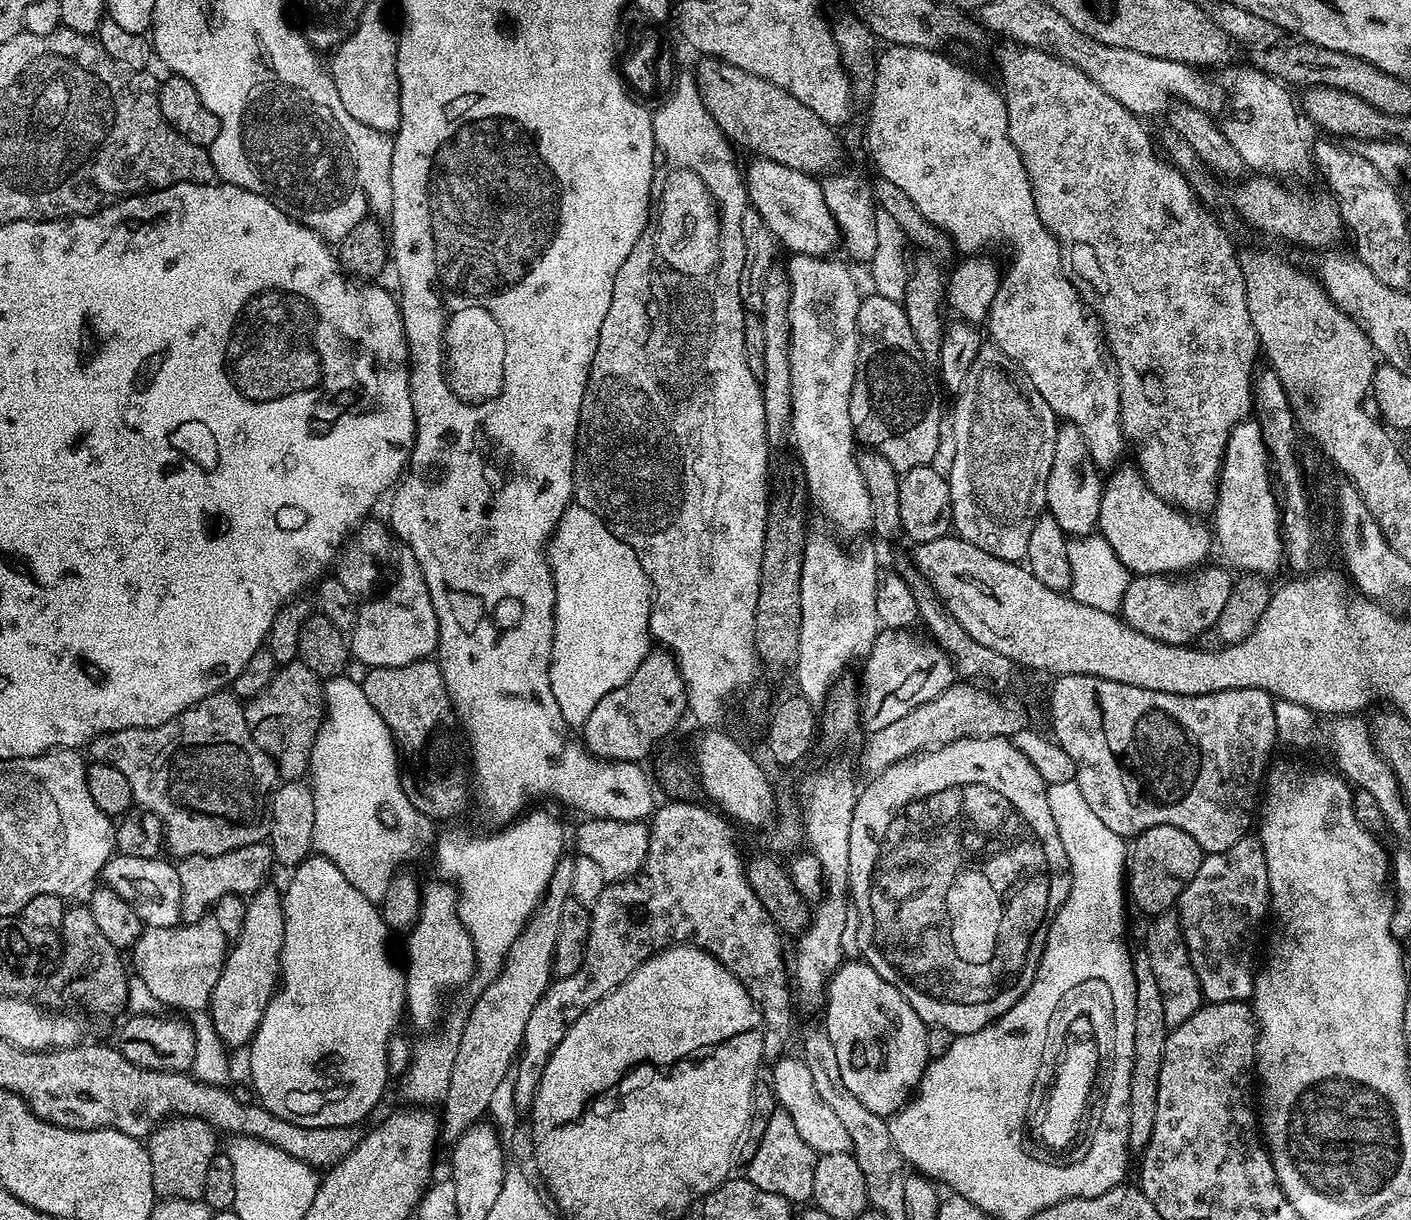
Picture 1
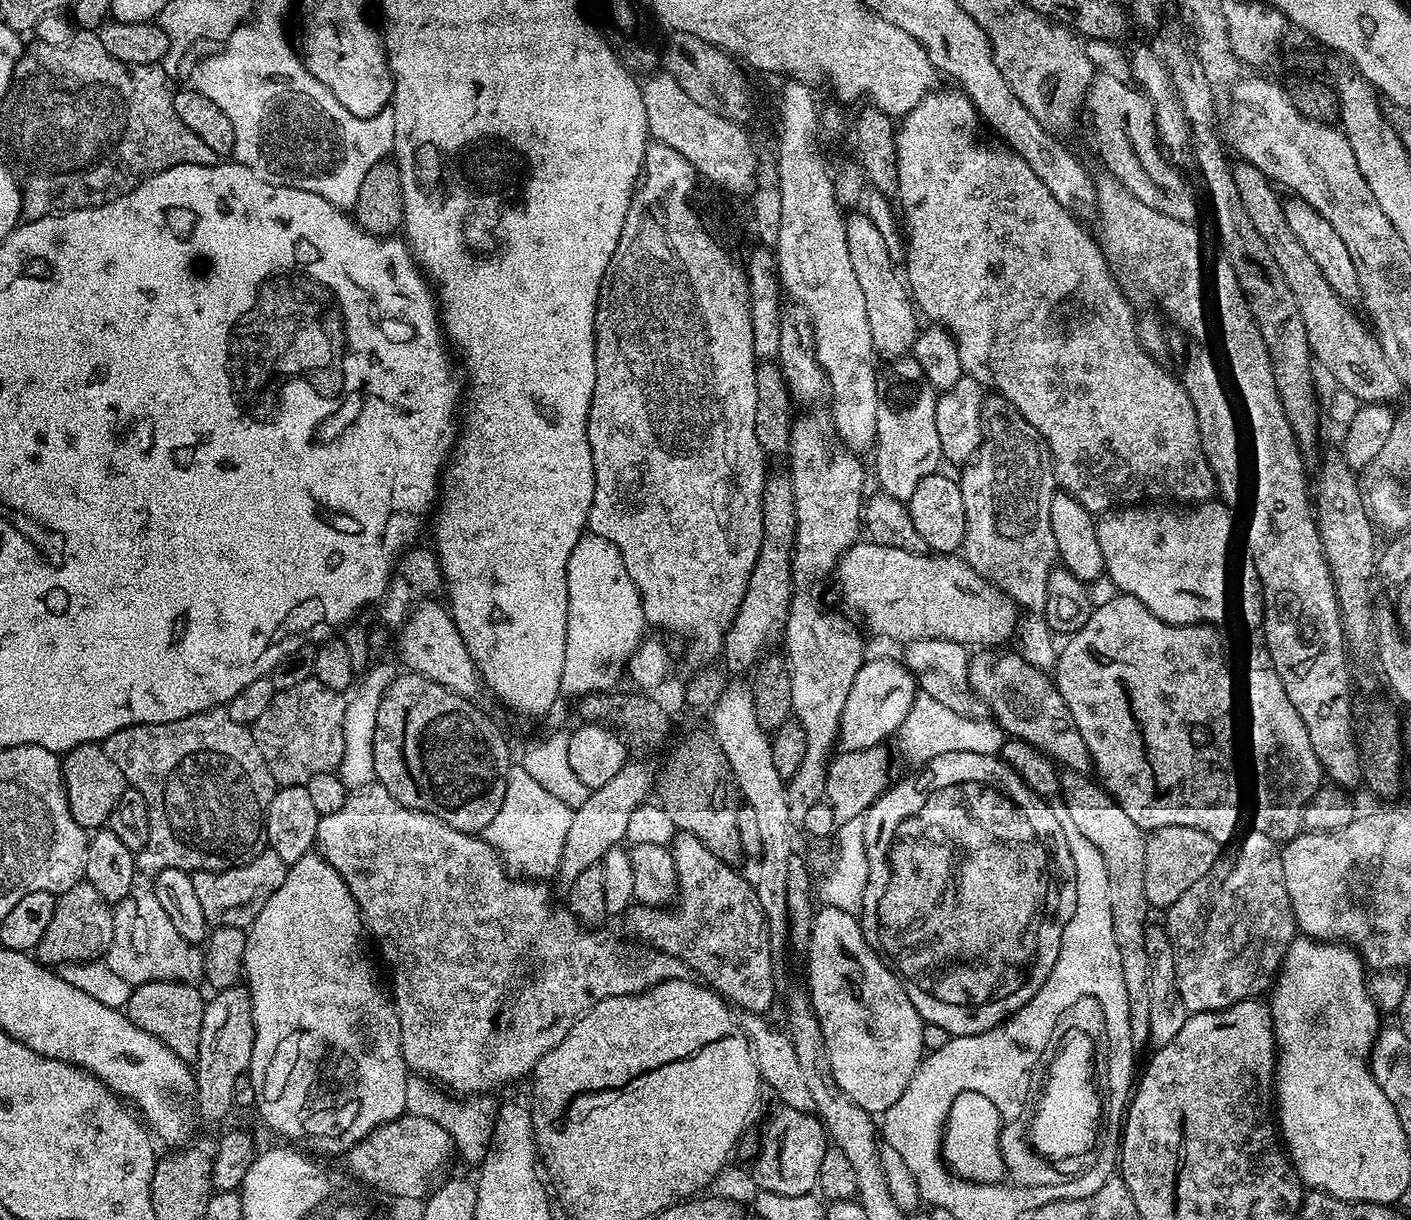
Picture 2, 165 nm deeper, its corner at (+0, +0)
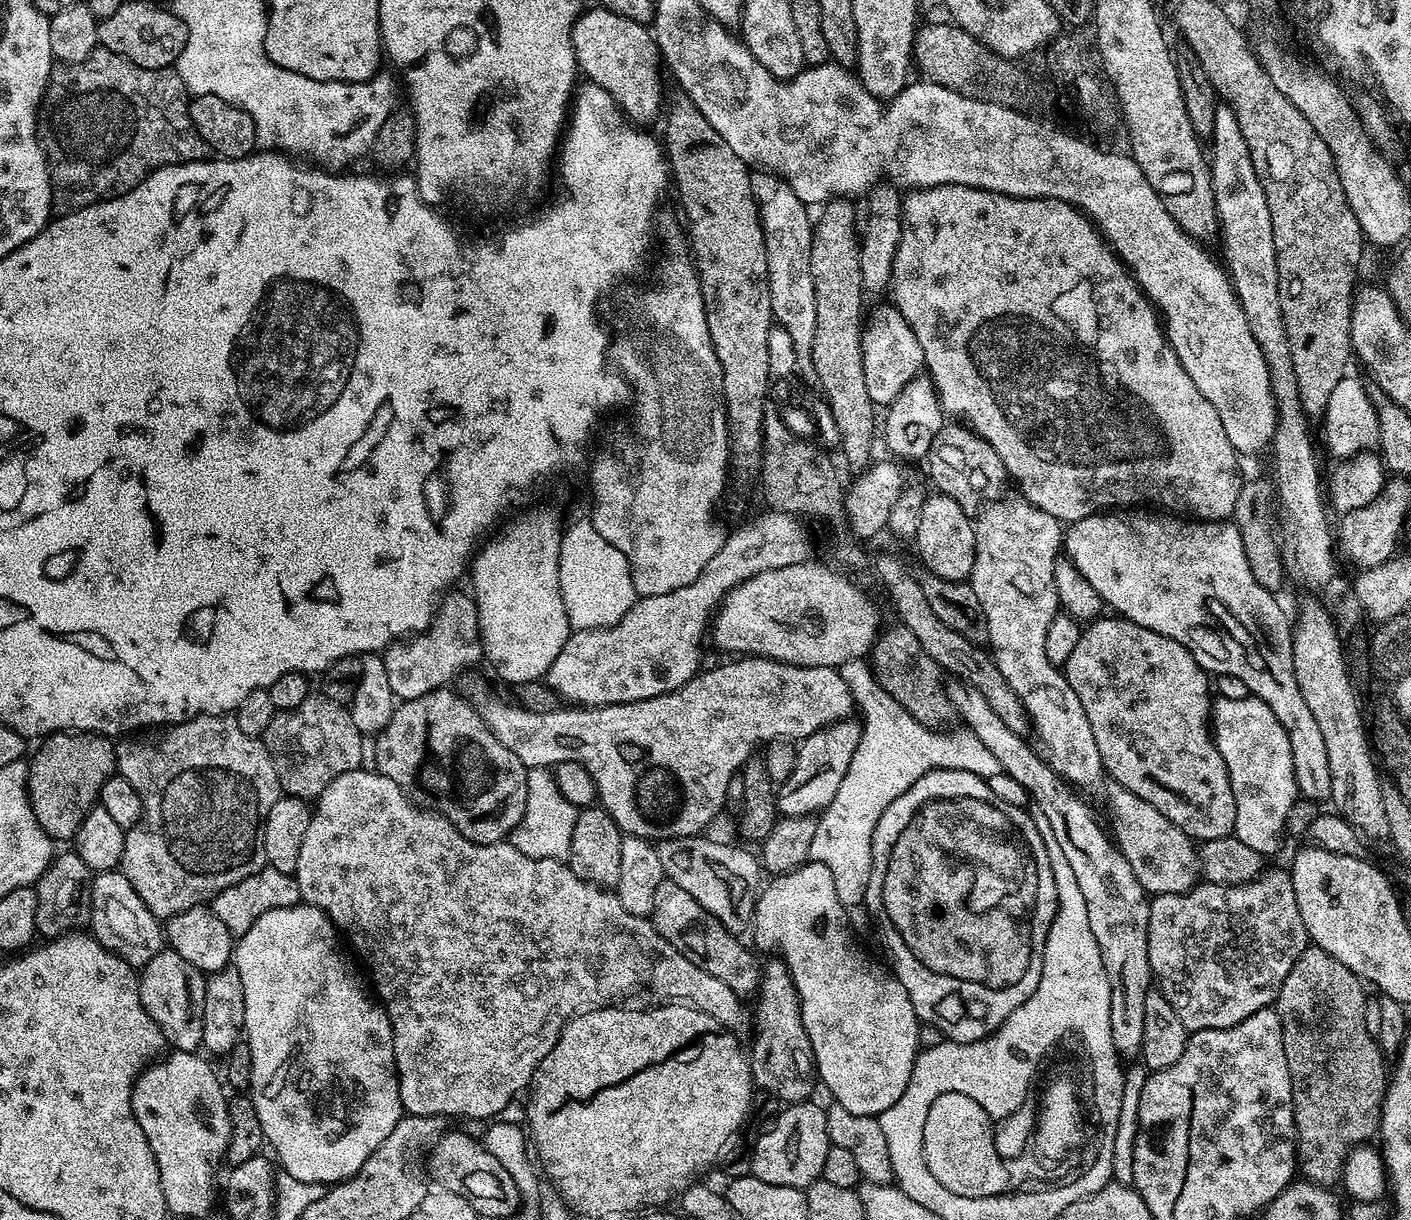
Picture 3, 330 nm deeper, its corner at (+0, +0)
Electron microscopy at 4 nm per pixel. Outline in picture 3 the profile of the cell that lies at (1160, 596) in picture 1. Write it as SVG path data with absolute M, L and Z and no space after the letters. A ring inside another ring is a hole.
M1104 614L1091 621L1081 631L1078 646L1070 653L1070 658L1062 666L1062 671L1072 693L1082 702L1082 710L1086 714L1086 722L1090 722L1090 730L1094 734L1094 742L1098 746L1098 754L1104 763L1104 771L1113 781L1121 783L1126 790L1130 790L1138 798L1145 799L1151 806L1160 811L1165 818L1180 827L1193 841L1205 840L1227 841L1236 831L1236 803L1234 790L1226 762L1222 754L1216 749L1213 729L1210 727L1210 713L1214 707L1213 697L1208 697L1210 692L1210 676L1200 667L1196 655L1182 642L1174 642L1174 638L1166 638L1154 630L1146 630L1146 626L1138 626L1134 622L1124 619L1119 614Z

